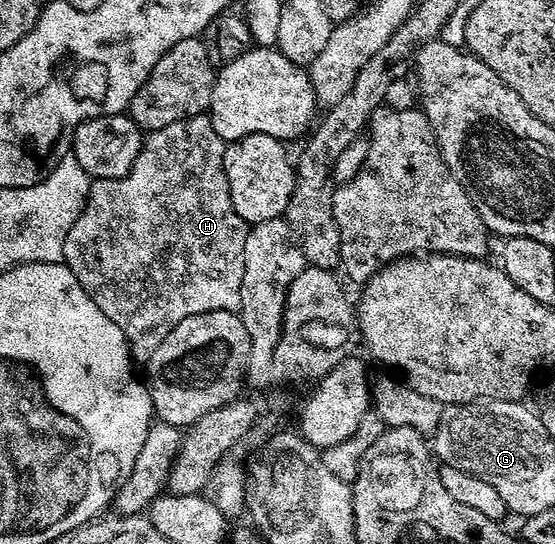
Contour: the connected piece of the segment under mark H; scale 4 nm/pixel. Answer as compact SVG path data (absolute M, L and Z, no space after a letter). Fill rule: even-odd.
M207 114L195 115L182 121L174 121L174 125L166 125L157 131L147 132L143 136L140 152L126 177L121 179L92 179L88 185L88 196L84 202L82 213L78 221L66 233L66 245L64 246L63 262L72 270L74 277L86 289L88 296L122 329L124 339L128 342L130 354L133 360L146 361L158 349L162 337L178 325L178 321L186 321L186 317L194 317L198 313L210 313L211 311L235 311L240 309L240 294L242 293L242 273L244 272L244 254L246 253L246 237L249 224L234 213L234 205L230 201L230 185L226 181L226 169L224 168L223 139L214 133L214 125Z

